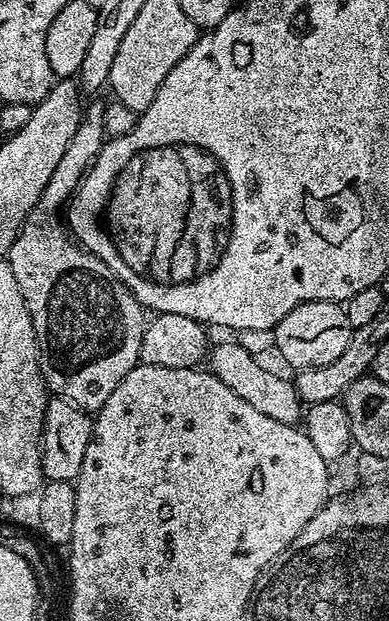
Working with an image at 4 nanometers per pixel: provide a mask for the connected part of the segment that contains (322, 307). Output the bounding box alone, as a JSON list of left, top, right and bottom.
[274,302,353,371]

